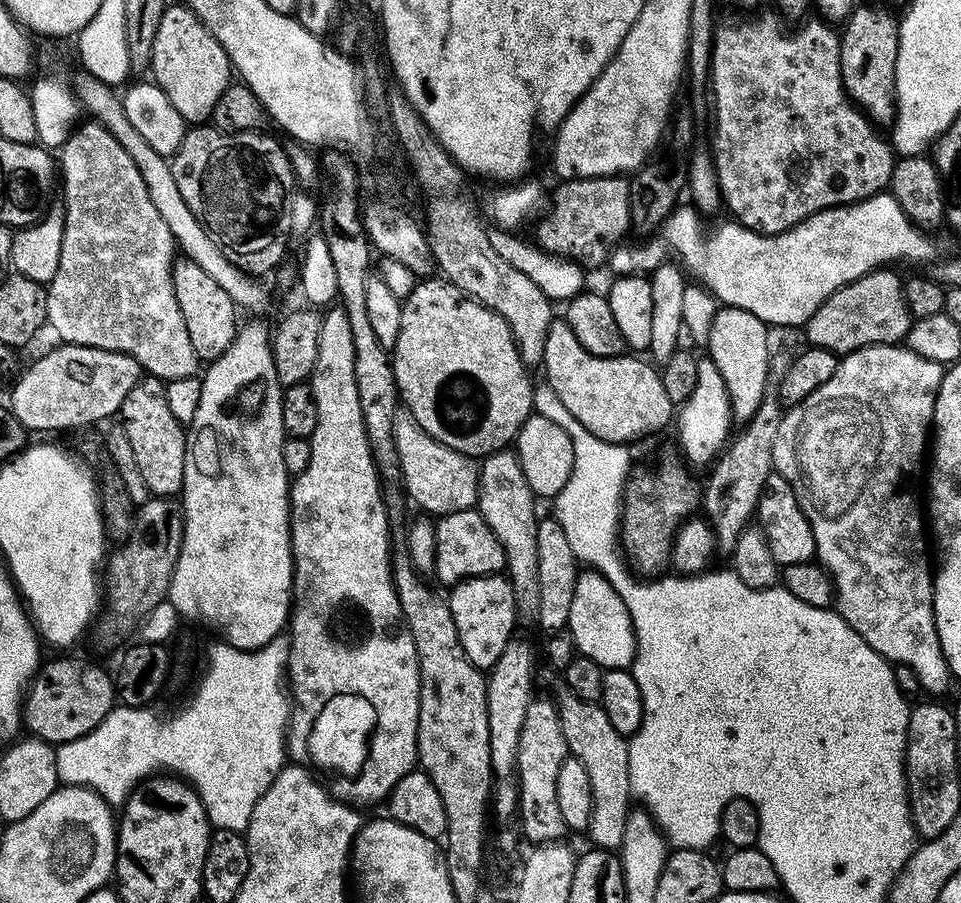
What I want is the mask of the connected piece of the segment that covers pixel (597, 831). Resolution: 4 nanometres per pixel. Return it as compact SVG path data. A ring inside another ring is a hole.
M571 694L559 697L558 707L562 734L566 738L571 759L582 762L586 774L590 774L590 794L592 809L586 835L597 848L605 850L619 849L624 843L624 827L634 797L630 790L630 758L628 757L628 740L606 718L599 703L580 700Z

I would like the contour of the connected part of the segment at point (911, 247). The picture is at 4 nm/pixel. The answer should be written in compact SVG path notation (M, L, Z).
M885 190L883 192L877 192L875 196L866 198L865 200L859 200L856 204L844 204L840 208L824 208L821 212L815 212L812 216L808 216L800 224L795 224L794 227L788 232L779 232L777 236L764 236L760 232L755 232L749 228L742 227L741 224L735 222L727 222L728 224L720 224L713 232L707 232L704 229L704 224L701 213L697 211L695 207L687 206L677 207L675 212L672 212L668 216L668 220L665 221L664 227L660 229L658 235L655 238L645 239L644 244L632 244L629 248L625 246L617 246L612 249L606 264L607 267L613 268L613 273L616 276L635 276L637 274L651 274L665 263L668 251L672 251L677 256L675 259L678 261L679 267L683 269L685 273L697 285L707 289L708 292L715 297L721 305L728 305L730 307L741 307L742 310L748 310L751 314L757 315L767 326L774 326L774 324L800 324L800 326L807 325L809 318L814 314L814 310L818 310L818 306L822 306L822 302L826 298L830 298L830 294L834 294L843 284L849 284L854 282L858 278L862 278L867 272L875 272L883 269L891 260L928 260L931 261L932 255L936 252L936 244L928 237L929 233L925 229L921 228L919 224L913 224L912 220L904 213L902 206L898 206L898 202L892 197L891 191Z

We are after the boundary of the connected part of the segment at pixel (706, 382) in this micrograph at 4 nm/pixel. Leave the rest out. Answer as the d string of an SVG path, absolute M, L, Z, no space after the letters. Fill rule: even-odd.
M702 354L697 357L696 365L698 366L698 379L695 382L694 391L690 394L690 398L684 400L679 407L676 424L678 422L678 438L681 448L679 451L685 461L689 465L705 464L706 466L719 455L727 443L731 433L730 426L733 427L734 421L726 384L722 380L716 364L708 355Z

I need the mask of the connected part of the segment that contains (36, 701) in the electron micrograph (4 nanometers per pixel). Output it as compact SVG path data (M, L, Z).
M52 660L48 665L47 664L48 661L39 669L39 671L37 671L30 687L27 689L26 695L22 701L22 724L25 729L29 728L27 731L31 733L33 737L45 740L45 742L50 745L59 746L66 742L70 742L71 740L82 738L86 734L90 734L104 721L106 714L110 714L110 710L117 707L118 701L116 699L116 685L113 677L109 675L109 673L107 676L107 674L104 673L96 664L83 664L80 660Z

